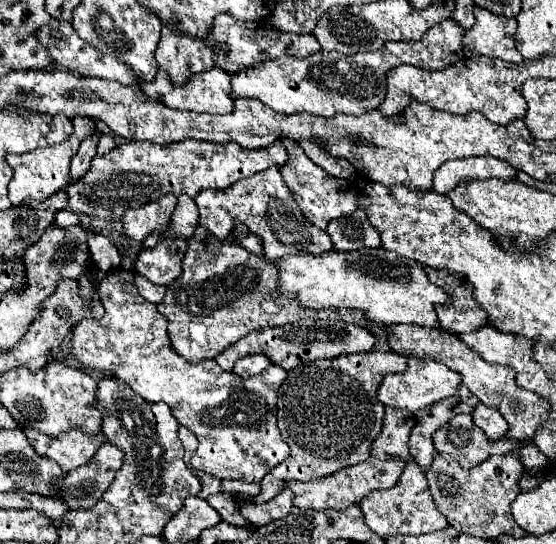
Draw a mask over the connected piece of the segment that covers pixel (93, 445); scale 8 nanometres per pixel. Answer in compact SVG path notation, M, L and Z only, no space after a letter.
M25 428L25 434L39 456L55 460L65 472L71 472L81 464L89 462L89 458L93 458L99 446L107 442L103 434L89 436L81 430L67 430L59 436L47 436L39 430Z

